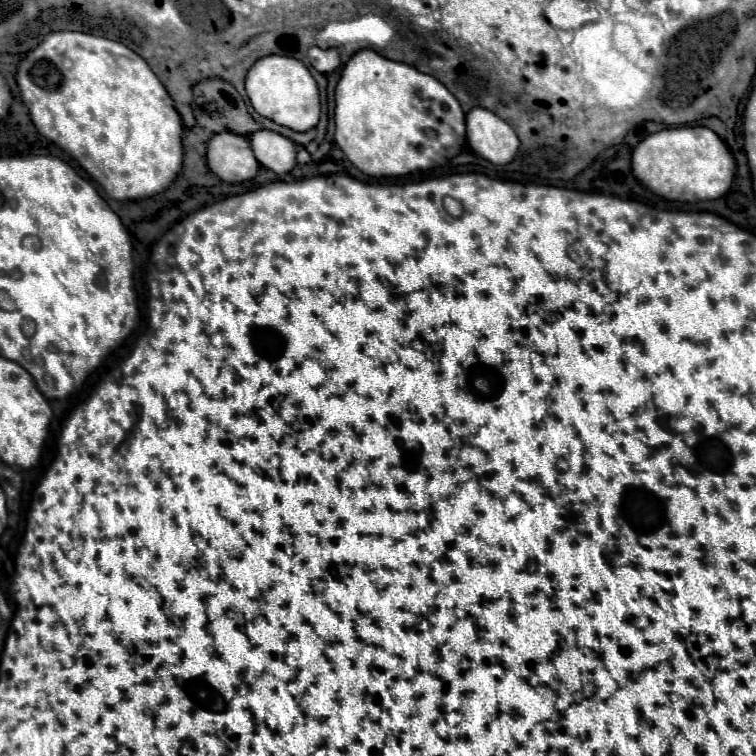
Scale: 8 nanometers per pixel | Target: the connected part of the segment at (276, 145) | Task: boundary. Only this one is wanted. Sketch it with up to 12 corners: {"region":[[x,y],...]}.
{"region":[[255,131],[251,149],[257,161],[275,171],[295,167],[297,147],[291,139]]}

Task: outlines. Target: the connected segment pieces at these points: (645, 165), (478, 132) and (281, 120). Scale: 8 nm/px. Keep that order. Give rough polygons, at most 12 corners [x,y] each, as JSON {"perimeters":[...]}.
{"perimeters":[[[707,127],[647,135],[631,157],[653,193],[719,199],[735,159]],[[483,107],[467,113],[467,143],[507,165],[519,149],[511,125]],[[267,55],[245,79],[253,109],[307,131],[319,91],[295,57]]]}

